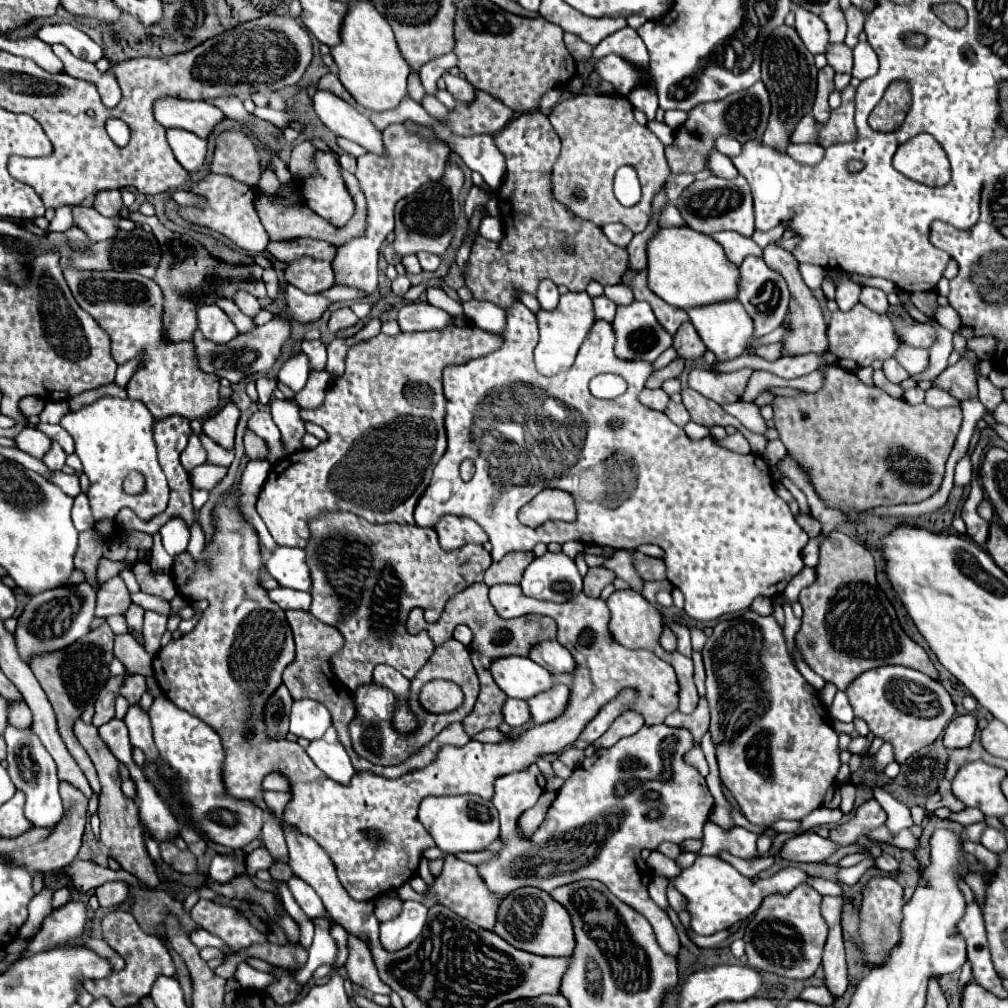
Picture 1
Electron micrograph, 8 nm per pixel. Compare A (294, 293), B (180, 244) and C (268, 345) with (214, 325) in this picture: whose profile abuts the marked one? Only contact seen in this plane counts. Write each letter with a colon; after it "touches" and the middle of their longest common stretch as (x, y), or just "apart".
A: apart
B: touches (197, 311)
C: touches (213, 341)

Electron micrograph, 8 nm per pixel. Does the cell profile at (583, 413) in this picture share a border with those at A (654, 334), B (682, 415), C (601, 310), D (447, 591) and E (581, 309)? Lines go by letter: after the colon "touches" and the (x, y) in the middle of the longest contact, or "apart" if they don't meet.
A: touches (621, 357)
B: touches (672, 420)
C: touches (604, 319)
D: touches (423, 526)
E: touches (537, 343)

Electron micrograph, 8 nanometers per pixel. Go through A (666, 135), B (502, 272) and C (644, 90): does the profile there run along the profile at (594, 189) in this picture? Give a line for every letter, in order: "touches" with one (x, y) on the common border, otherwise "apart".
A: touches (655, 135)
B: touches (551, 179)
C: touches (630, 102)

